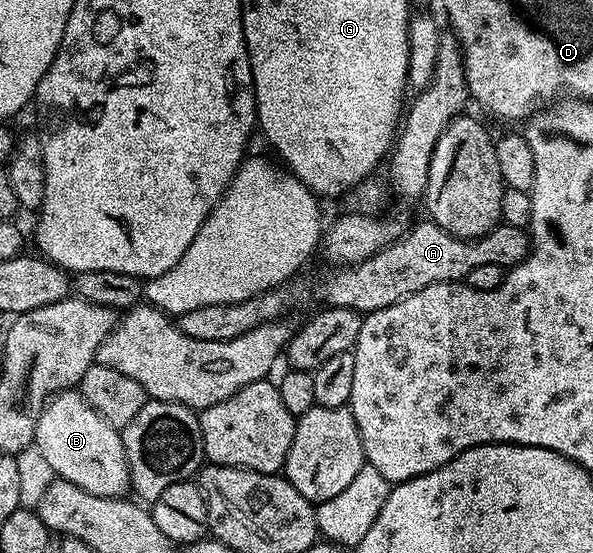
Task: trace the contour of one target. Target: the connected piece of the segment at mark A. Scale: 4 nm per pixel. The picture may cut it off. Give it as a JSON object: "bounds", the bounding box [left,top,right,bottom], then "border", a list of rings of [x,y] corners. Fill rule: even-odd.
{"bounds":[314,218,530,312],"border":[[[423,218],[414,229],[406,230],[378,253],[358,264],[339,267],[338,272],[326,272],[314,288],[314,296],[331,308],[350,308],[353,312],[375,312],[392,306],[416,290],[433,284],[452,284],[465,281],[476,266],[515,268],[530,253],[530,234],[526,228],[497,223],[490,232],[474,240],[454,237],[429,218]]]}

